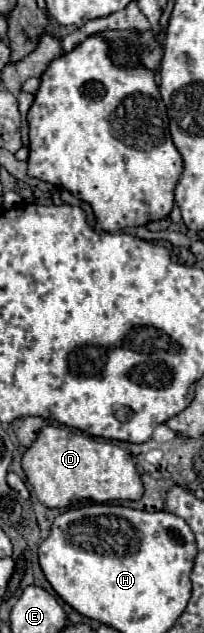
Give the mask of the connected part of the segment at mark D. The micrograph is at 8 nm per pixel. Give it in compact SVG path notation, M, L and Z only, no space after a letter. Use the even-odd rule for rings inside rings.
M45 426L23 454L23 470L39 502L47 508L69 508L83 500L113 502L139 500L143 496L141 476L123 448L113 442L83 436L81 432L73 434L67 426Z

